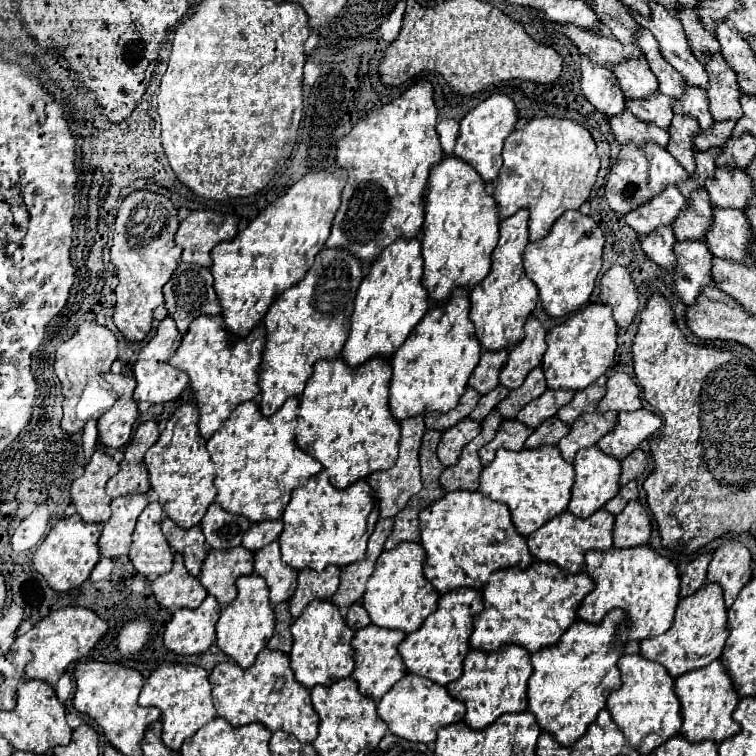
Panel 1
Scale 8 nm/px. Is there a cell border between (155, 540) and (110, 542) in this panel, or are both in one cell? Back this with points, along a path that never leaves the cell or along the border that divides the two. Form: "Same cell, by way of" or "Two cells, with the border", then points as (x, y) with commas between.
Two cells, with the border (128, 556), (130, 553), (132, 534), (135, 530), (137, 519), (139, 518), (139, 515), (143, 512), (143, 509), (147, 507), (148, 503)

